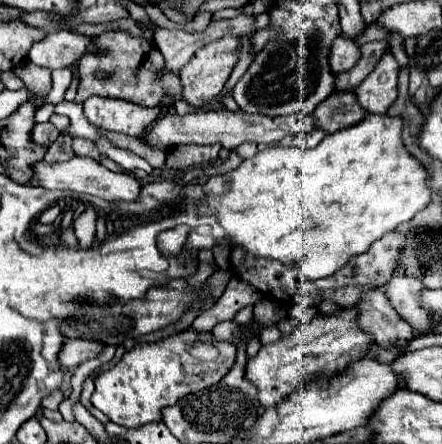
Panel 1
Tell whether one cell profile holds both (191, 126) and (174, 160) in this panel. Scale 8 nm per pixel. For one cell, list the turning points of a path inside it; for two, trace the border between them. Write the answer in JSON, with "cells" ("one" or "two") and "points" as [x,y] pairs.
{"cells":"two","points":[[166,150],[172,149],[173,147],[179,146],[180,144],[221,144],[223,146],[223,149]]}

